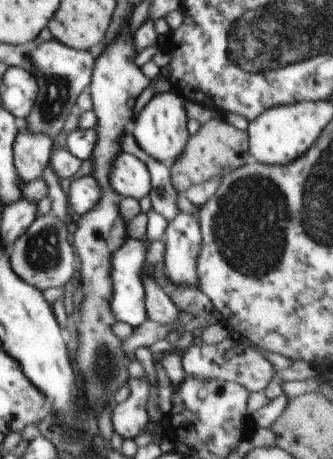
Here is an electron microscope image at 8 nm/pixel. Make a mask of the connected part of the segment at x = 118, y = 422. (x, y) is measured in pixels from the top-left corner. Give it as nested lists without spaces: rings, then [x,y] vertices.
[[[147,377],[129,378],[129,398],[114,404],[111,419],[114,431],[123,439],[134,439],[142,434],[148,425],[149,417],[146,402],[150,393]]]

